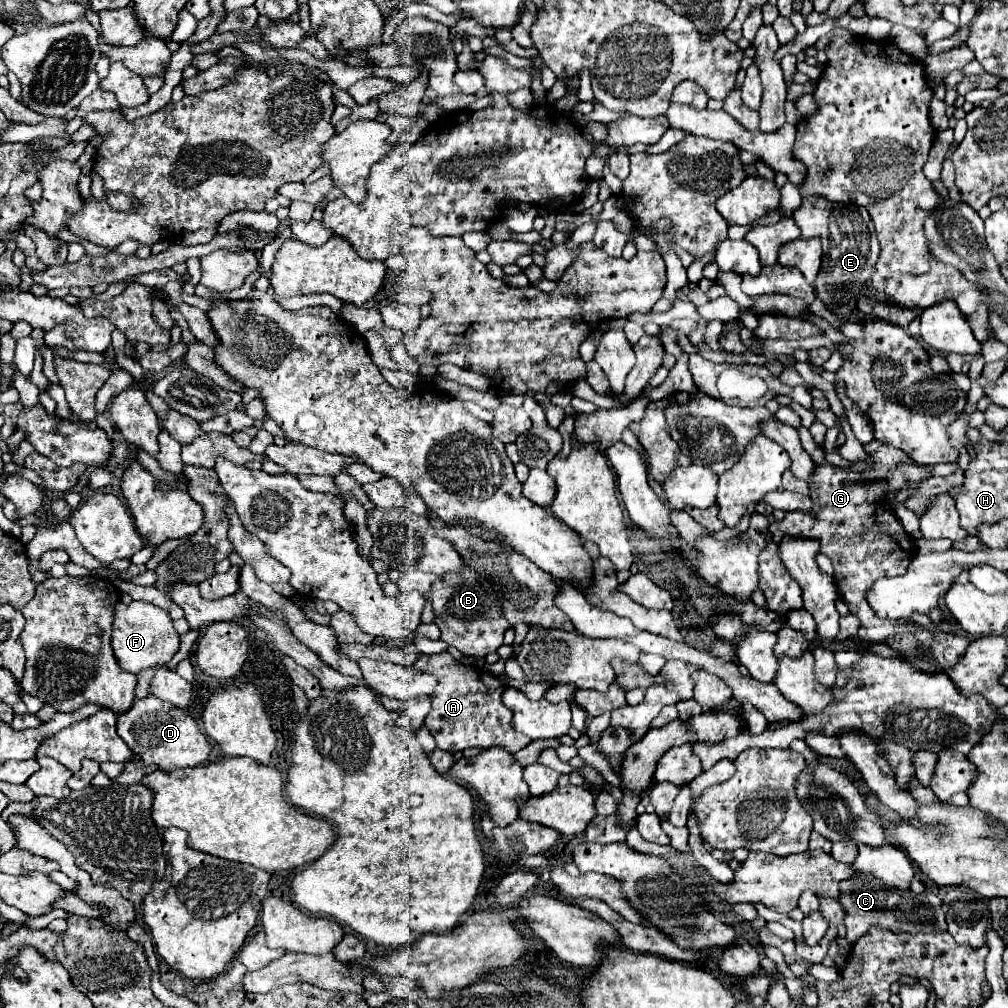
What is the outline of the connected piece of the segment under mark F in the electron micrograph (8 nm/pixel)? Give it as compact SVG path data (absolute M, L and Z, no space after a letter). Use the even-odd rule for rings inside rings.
M133 601L129 605L117 603L111 647L117 663L123 669L139 673L141 669L147 669L151 665L167 665L179 649L179 633L173 627L173 619L163 609L151 603L145 601Z

